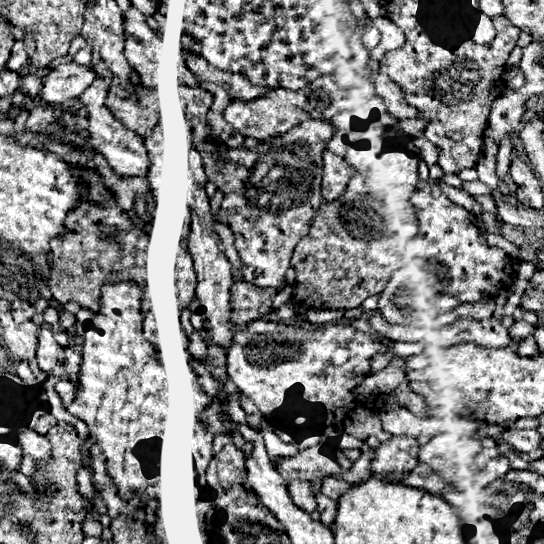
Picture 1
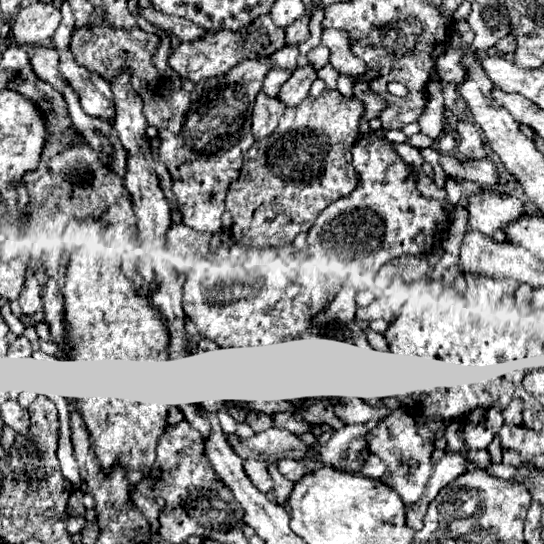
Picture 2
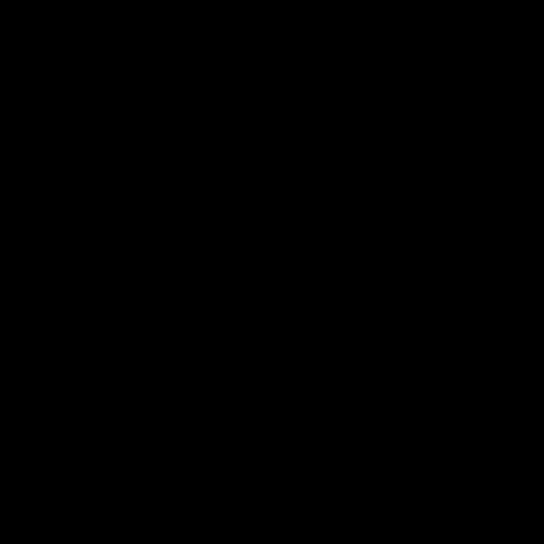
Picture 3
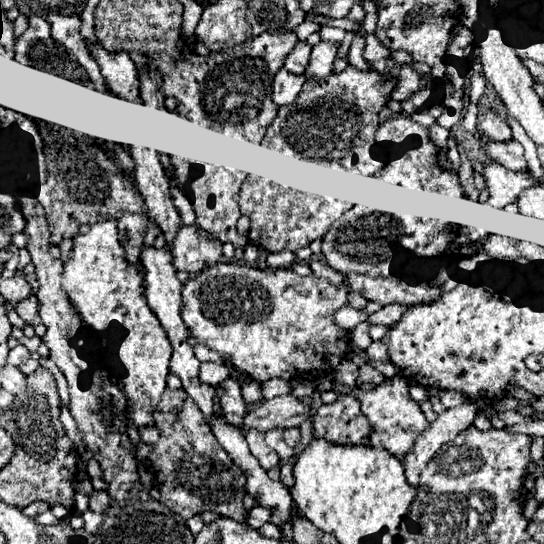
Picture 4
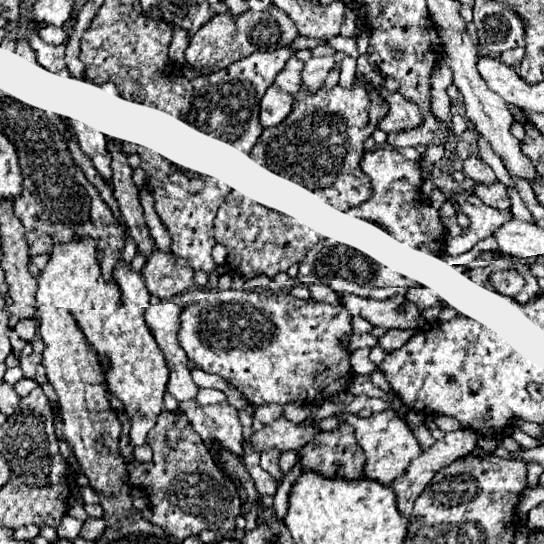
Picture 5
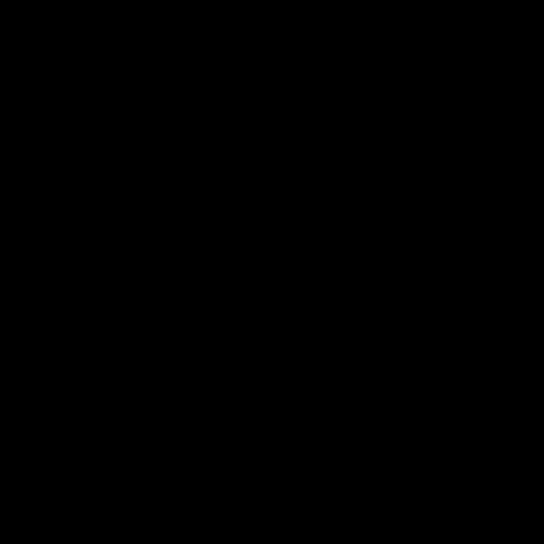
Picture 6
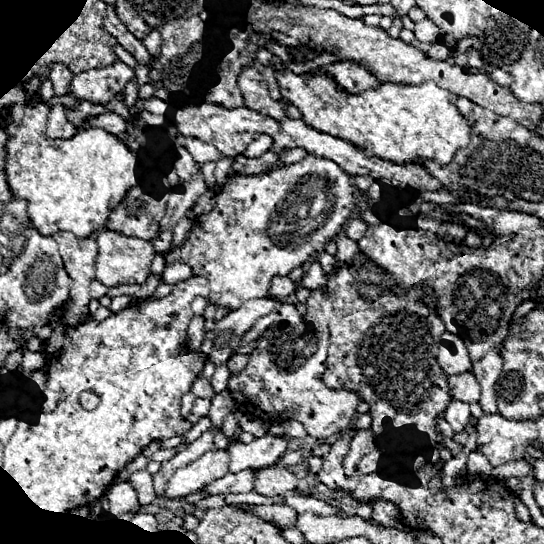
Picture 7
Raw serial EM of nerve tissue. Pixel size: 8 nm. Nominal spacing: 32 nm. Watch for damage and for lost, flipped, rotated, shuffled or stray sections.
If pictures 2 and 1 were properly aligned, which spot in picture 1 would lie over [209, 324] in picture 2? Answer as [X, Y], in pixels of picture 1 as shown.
[254, 390]

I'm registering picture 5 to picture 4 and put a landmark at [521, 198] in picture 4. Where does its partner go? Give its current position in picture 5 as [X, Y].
[502, 232]

